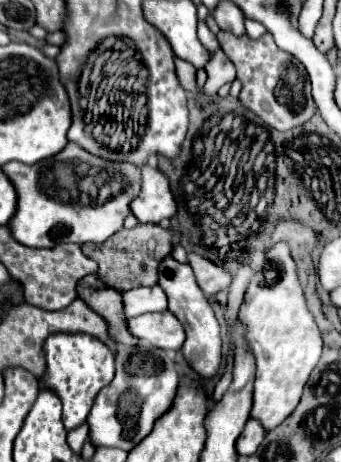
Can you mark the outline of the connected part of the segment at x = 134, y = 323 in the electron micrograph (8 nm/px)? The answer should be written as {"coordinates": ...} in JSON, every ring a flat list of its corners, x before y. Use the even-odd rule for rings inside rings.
{"coordinates":[[170,310,130,318,128,328,136,338,162,350,176,352,184,344,184,326,176,316,172,316]]}

